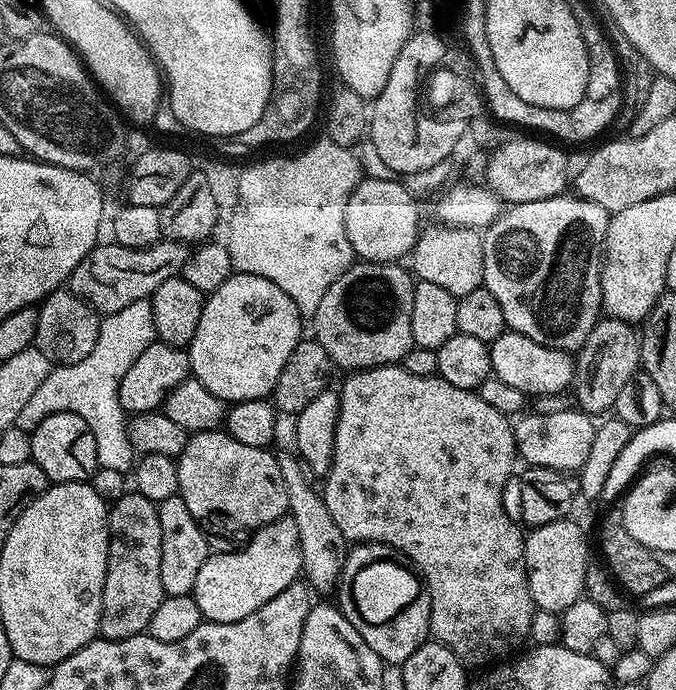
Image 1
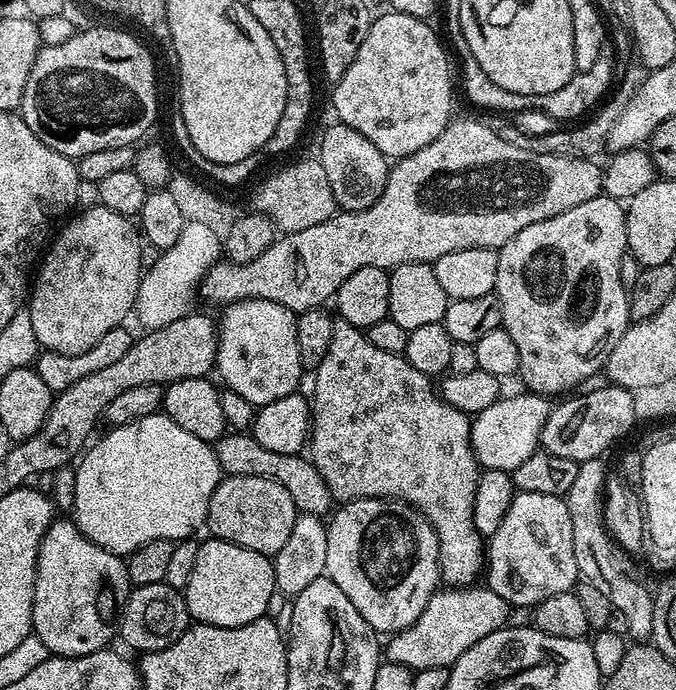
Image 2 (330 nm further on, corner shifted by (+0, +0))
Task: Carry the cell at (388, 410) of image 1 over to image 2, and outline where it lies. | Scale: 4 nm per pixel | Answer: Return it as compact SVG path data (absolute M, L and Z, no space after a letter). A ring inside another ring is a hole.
M339 318L333 319L332 325L334 326L334 338L330 338L326 358L322 358L322 362L314 369L316 385L312 388L313 393L311 392L314 399L311 401L312 426L310 429L310 459L312 464L322 474L333 501L347 502L362 498L382 498L383 500L405 500L407 504L411 504L432 523L438 534L440 574L443 583L448 586L475 585L481 579L486 568L486 540L474 526L474 490L478 486L478 478L482 468L477 463L475 452L472 449L472 421L469 413L446 403L434 387L433 377L422 374L422 370L414 370L414 366L410 366L410 362L405 360L403 356L391 356L386 354L386 350L377 350L361 329L350 326L350 322Z

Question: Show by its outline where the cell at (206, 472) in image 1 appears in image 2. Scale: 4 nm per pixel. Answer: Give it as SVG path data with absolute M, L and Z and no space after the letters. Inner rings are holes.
M224 476L210 500L206 528L217 540L234 542L272 558L286 545L297 515L296 503L286 486L278 486L270 478Z

